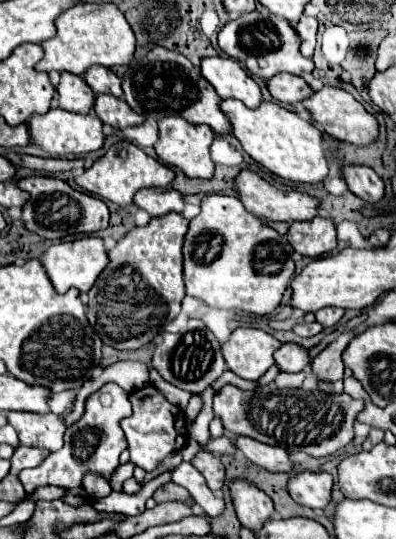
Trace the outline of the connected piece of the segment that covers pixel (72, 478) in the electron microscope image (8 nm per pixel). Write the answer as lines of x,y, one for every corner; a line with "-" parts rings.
107,383
103,385
97,393
93,393
87,403
85,403
85,413
83,417
73,423
65,431
65,445
59,451
49,453
37,467
33,469
23,469
19,473
19,479
25,487
25,493
35,493
39,487
55,485
65,489
63,503
71,507
81,507
87,501
87,493
83,491
83,477
85,473
101,475
107,481
111,481
113,473
119,467
119,455
121,451
127,449
127,439
121,433
119,421
121,417
129,417
131,405
129,405
129,393
121,389
117,383

